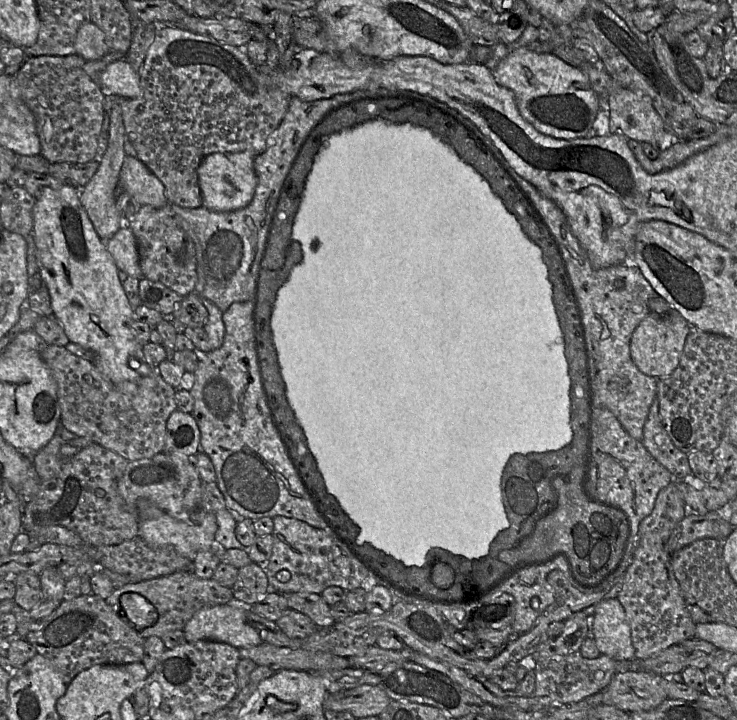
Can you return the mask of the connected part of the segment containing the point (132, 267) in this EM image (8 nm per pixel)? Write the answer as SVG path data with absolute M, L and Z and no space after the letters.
M123 225L104 243L119 270L134 278L143 278L139 265L136 239L133 232L126 225Z

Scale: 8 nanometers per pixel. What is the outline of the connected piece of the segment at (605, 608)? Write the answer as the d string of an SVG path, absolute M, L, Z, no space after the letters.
M619 599L603 600L593 615L591 637L602 655L616 661L633 660L631 628Z

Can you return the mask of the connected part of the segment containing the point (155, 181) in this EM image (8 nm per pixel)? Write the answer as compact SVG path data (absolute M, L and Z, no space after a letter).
M125 155L119 184L140 205L160 208L168 204L164 185L137 157Z

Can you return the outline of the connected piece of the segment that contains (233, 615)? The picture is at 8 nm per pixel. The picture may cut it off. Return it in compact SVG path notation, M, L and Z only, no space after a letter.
M231 600L228 604L214 605L199 610L183 629L186 642L212 640L230 644L238 649L263 644L259 633L248 623L246 611L251 605Z

